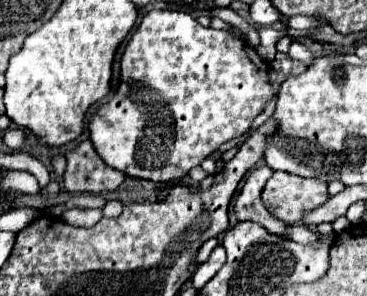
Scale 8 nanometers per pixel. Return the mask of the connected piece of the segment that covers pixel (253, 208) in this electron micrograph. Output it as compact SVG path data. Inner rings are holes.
M260 165L260 167L250 171L250 175L248 175L244 187L242 187L242 193L238 195L238 199L234 203L234 213L240 221L260 223L270 233L280 235L280 233L284 233L288 223L282 223L282 221L274 219L260 201L260 193L262 193L266 181L272 177L272 173L274 171L268 165Z

